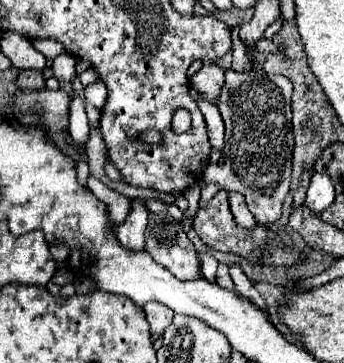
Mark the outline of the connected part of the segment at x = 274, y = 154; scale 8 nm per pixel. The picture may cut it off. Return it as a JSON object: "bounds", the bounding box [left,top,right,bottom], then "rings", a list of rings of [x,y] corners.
{"bounds":[201,70,293,226],"rings":[[[225,70],[225,82],[221,86],[217,108],[225,122],[225,146],[223,146],[223,166],[207,166],[201,174],[205,184],[217,184],[227,192],[243,192],[249,210],[255,214],[257,224],[267,226],[281,218],[281,206],[285,196],[291,190],[291,158],[293,158],[293,124],[291,124],[291,94],[293,82],[287,76],[271,74],[271,80],[265,70],[235,72]]]}

